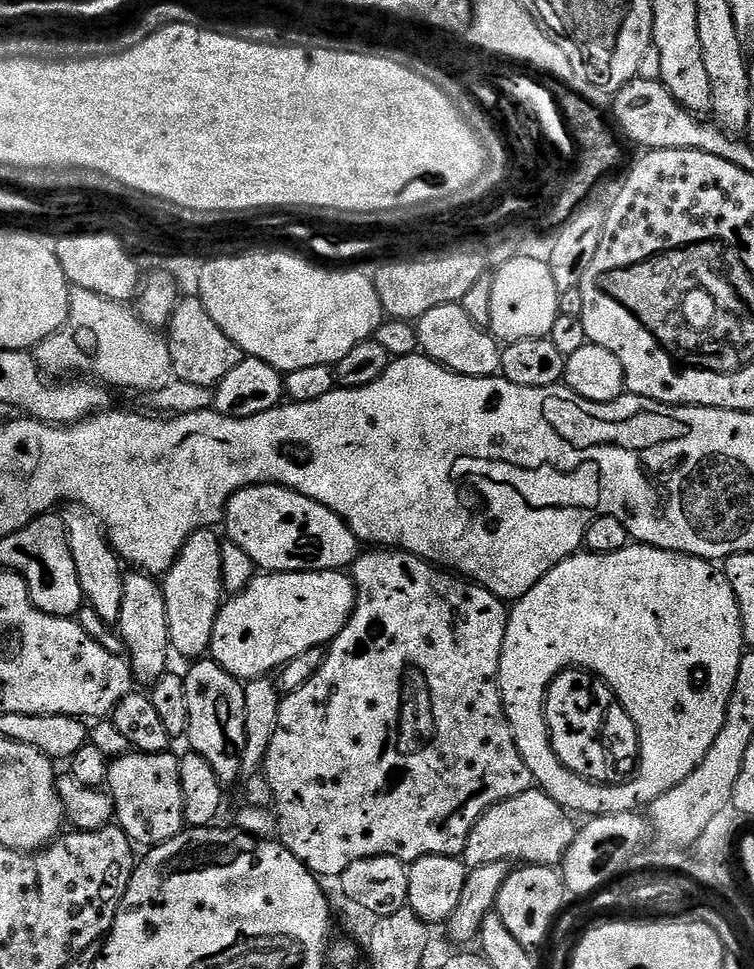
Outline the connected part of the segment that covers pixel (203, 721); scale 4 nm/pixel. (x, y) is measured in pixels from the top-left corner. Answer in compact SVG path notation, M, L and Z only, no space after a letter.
M211 658L201 659L189 668L192 669L184 676L186 702L190 710L187 743L192 743L189 744L191 751L202 754L202 758L210 762L221 784L231 786L235 780L241 779L242 750L246 746L244 684L226 674L226 670L218 667Z

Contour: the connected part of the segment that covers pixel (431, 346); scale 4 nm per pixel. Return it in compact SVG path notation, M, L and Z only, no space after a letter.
M463 303L443 304L426 310L416 324L419 351L454 374L470 378L495 376L500 371L501 345L491 331L480 328L466 314Z

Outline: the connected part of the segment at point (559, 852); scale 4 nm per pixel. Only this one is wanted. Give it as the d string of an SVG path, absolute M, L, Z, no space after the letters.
M533 786L528 789L528 791L523 792L522 794L515 796L510 800L503 800L501 804L496 804L494 807L489 808L485 812L484 816L480 821L474 826L474 830L470 830L470 838L466 842L464 847L463 861L468 865L469 869L475 869L478 867L486 866L488 863L502 864L505 862L513 862L512 860L520 860L516 862L523 862L528 866L556 866L563 861L565 854L570 850L570 846L574 842L576 833L578 831L578 824L575 824L573 817L569 813L565 812L564 809L558 806L558 802L554 802L554 798L550 798L546 793L540 791L539 788Z

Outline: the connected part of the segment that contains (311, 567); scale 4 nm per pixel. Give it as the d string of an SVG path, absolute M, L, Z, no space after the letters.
M255 484L253 488L244 488L241 492L235 492L228 500L228 507L224 509L224 519L222 528L228 531L228 536L257 564L257 569L269 572L339 572L341 570L351 569L352 563L356 561L356 557L361 555L362 544L357 540L350 526L346 526L346 522L340 516L334 514L326 506L322 506L318 502L314 502L310 498L306 498L302 494L298 494L289 488L283 488L280 484Z

